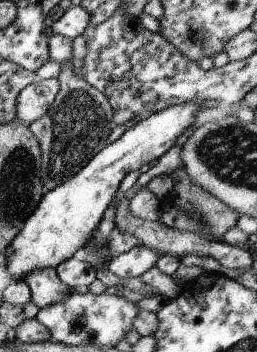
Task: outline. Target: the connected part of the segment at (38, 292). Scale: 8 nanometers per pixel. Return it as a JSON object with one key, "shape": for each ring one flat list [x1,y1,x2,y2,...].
{"shape":[[54,268,35,270,27,274,22,280,29,287,31,302,38,309,57,304,64,300,68,294,72,294,69,292,69,287,60,281]]}

